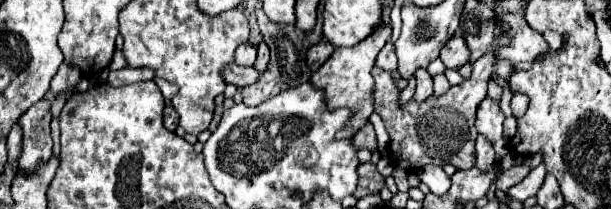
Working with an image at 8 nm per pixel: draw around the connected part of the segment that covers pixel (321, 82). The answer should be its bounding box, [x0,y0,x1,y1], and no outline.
[311,26,391,136]

